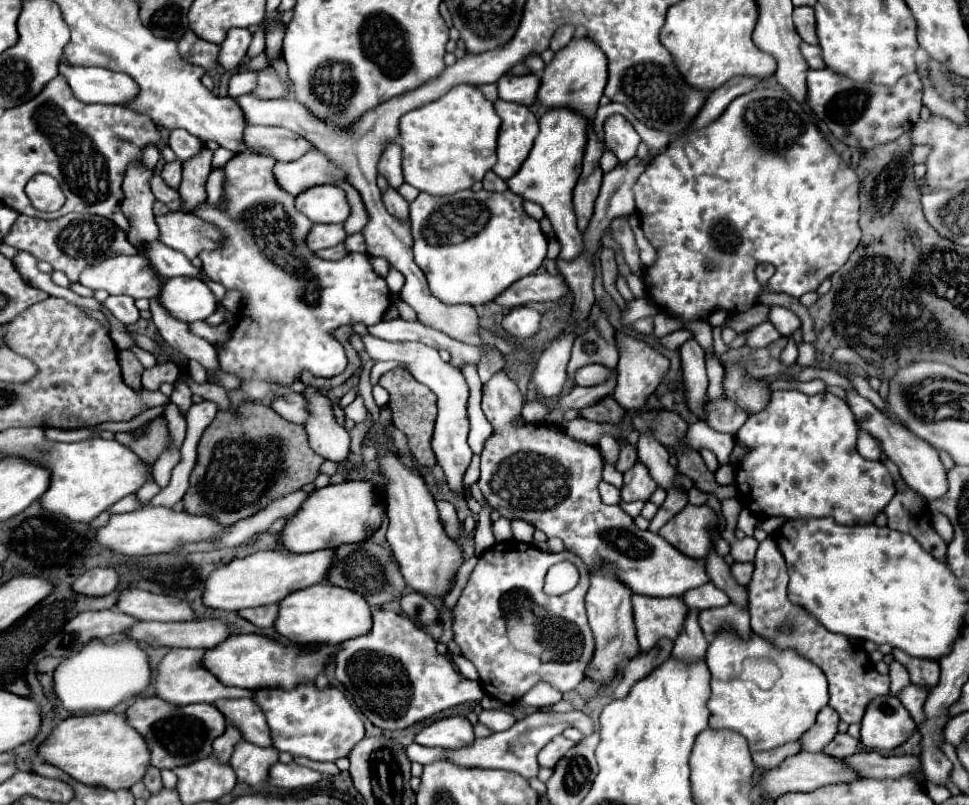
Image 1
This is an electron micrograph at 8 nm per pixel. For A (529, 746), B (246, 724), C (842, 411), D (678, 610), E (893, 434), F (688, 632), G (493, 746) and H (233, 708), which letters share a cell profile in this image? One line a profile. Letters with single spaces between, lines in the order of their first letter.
A G
B H
C
D
E
F

